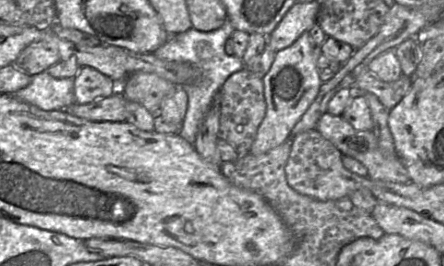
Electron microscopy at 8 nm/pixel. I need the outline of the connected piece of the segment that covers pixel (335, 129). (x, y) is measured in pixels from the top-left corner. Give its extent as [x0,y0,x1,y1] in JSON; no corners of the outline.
[316,113,410,184]

